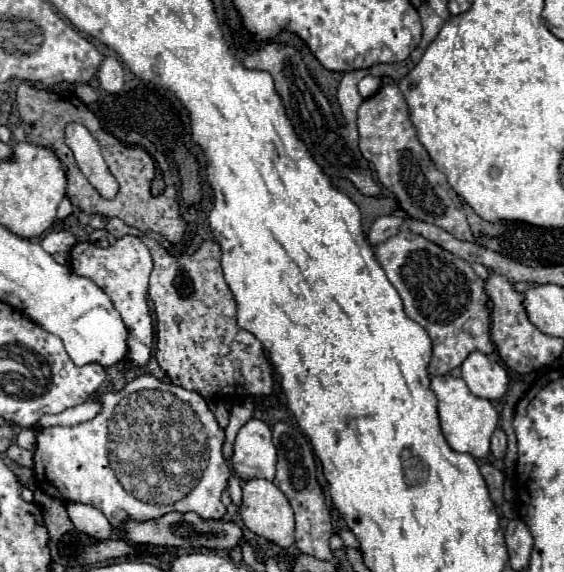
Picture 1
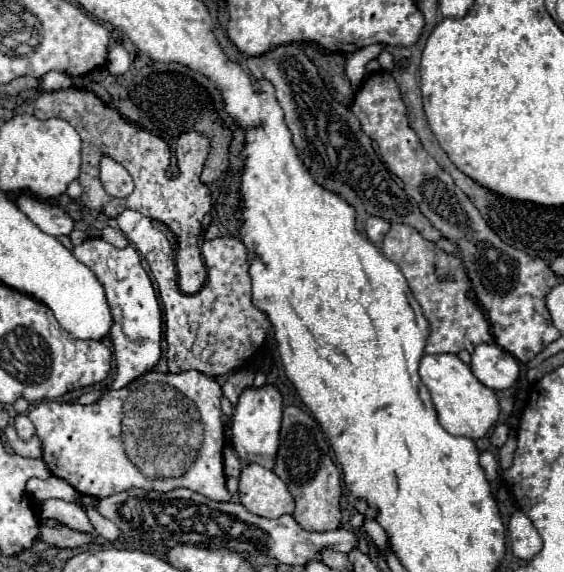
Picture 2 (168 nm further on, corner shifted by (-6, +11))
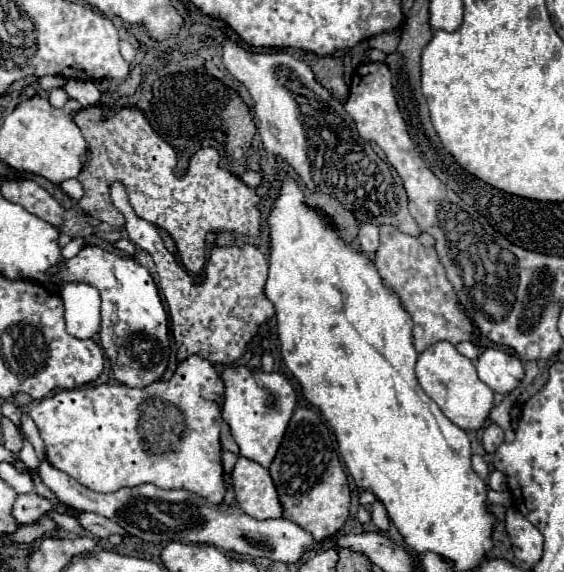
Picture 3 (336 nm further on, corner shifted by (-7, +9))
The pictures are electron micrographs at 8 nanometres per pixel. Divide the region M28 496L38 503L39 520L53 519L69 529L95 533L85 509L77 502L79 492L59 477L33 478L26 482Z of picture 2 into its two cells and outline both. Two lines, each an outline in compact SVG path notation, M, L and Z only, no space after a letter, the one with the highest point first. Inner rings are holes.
M51 476L49 479L33 478L26 482L26 492L33 497L36 503L47 501L48 499L61 499L67 503L78 503L79 492L69 485L68 482L59 477Z
M48 499L38 503L39 520L53 519L66 525L69 529L80 532L95 533L87 513L80 503L67 503L61 499Z

